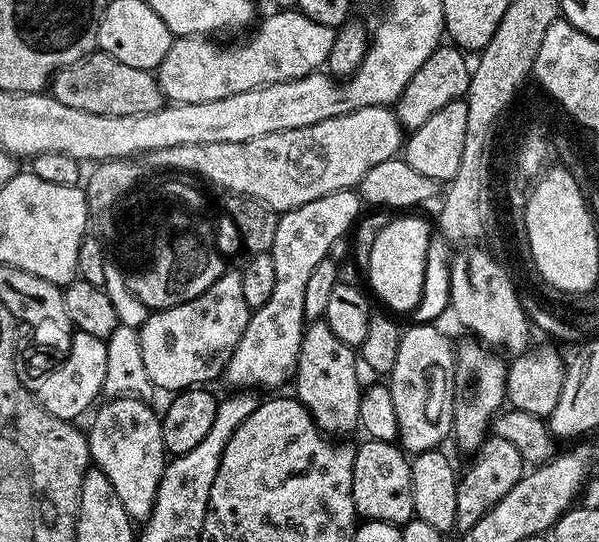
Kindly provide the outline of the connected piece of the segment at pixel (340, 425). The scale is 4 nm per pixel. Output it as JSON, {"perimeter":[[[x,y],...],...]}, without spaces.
{"perimeter":[[[313,321],[306,326],[297,358],[295,398],[309,410],[317,428],[326,436],[349,437],[345,435],[358,430],[363,382],[357,376],[357,367],[358,352],[337,336],[328,321]]]}

